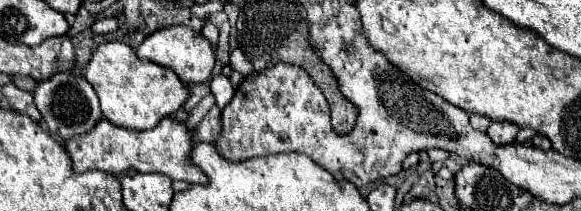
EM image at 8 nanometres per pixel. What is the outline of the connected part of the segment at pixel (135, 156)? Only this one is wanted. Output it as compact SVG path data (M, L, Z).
M169 117L159 121L149 131L131 131L117 127L107 119L101 119L91 131L87 131L85 135L75 135L65 143L65 151L71 157L75 173L97 169L119 177L127 169L137 169L141 173L161 173L173 181L179 179L187 183L207 183L207 177L201 173L201 169L187 161L191 147L191 131L183 123L177 123Z

